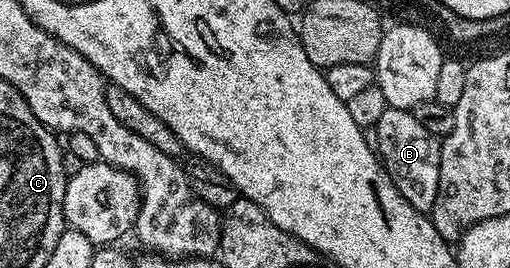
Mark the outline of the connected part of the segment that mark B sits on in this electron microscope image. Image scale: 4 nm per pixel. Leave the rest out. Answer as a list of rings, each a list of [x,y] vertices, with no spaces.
[[[388,107],[374,128],[374,150],[386,173],[394,181],[398,193],[402,193],[402,197],[406,197],[414,209],[428,213],[438,193],[441,140],[434,135],[426,137],[426,132],[428,130],[416,120],[413,112]]]

